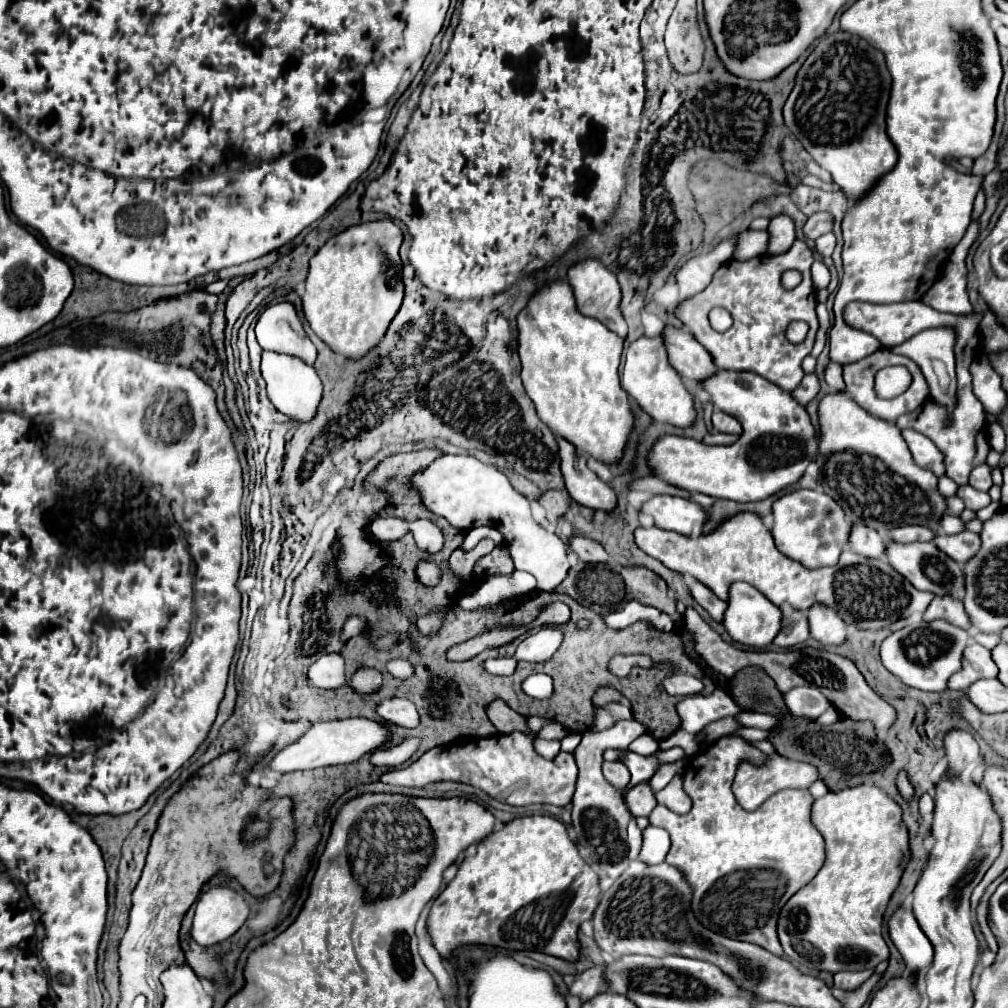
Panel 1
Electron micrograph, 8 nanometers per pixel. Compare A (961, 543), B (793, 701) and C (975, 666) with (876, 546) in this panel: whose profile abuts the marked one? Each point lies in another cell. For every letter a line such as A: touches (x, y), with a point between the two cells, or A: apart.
A: apart
B: apart
C: apart

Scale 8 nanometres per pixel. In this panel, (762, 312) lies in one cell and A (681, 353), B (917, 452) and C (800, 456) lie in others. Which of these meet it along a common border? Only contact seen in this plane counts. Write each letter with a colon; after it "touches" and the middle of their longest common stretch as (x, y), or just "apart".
A: touches (701, 345)
B: apart
C: touches (759, 375)

